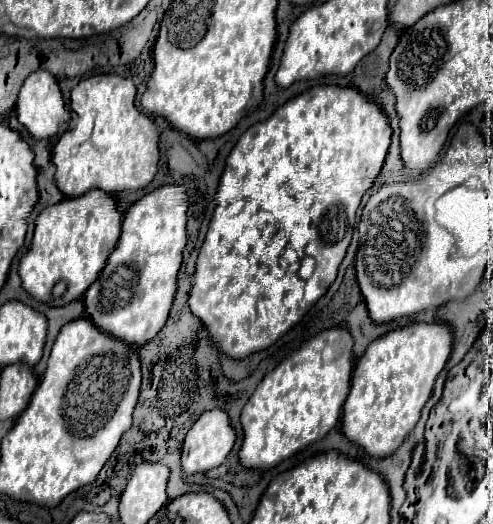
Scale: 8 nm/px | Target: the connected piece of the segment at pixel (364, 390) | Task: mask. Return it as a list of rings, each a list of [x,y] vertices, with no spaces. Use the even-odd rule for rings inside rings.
[[[415,322],[411,326],[393,330],[373,340],[353,370],[351,392],[343,406],[343,434],[353,444],[361,446],[369,456],[377,456],[377,458],[391,456],[417,424],[421,408],[431,398],[435,378],[445,368],[451,350],[453,350],[453,330],[447,324],[439,324],[439,322],[433,324]]]

